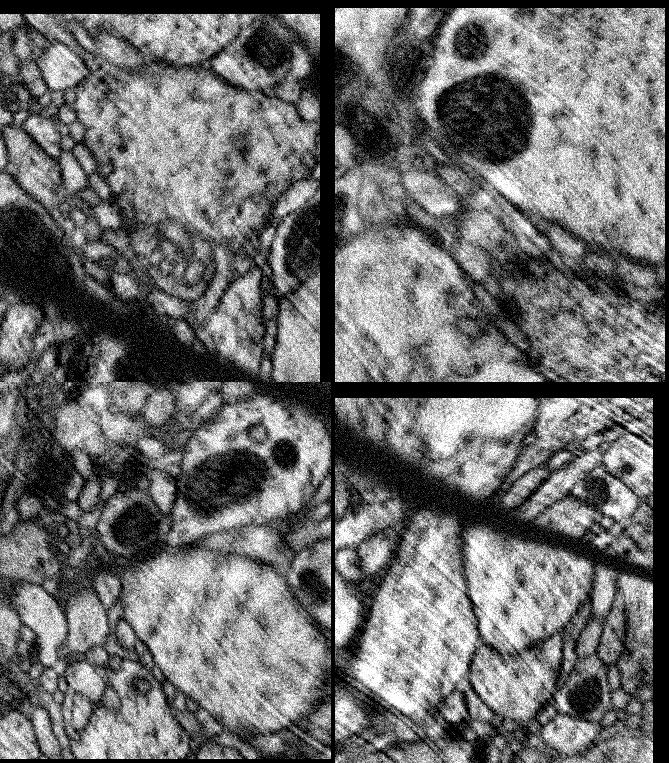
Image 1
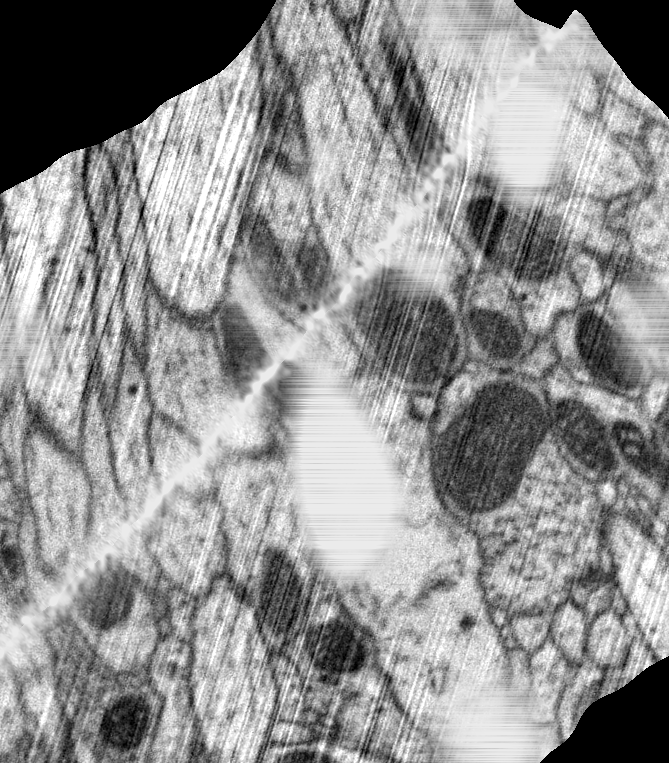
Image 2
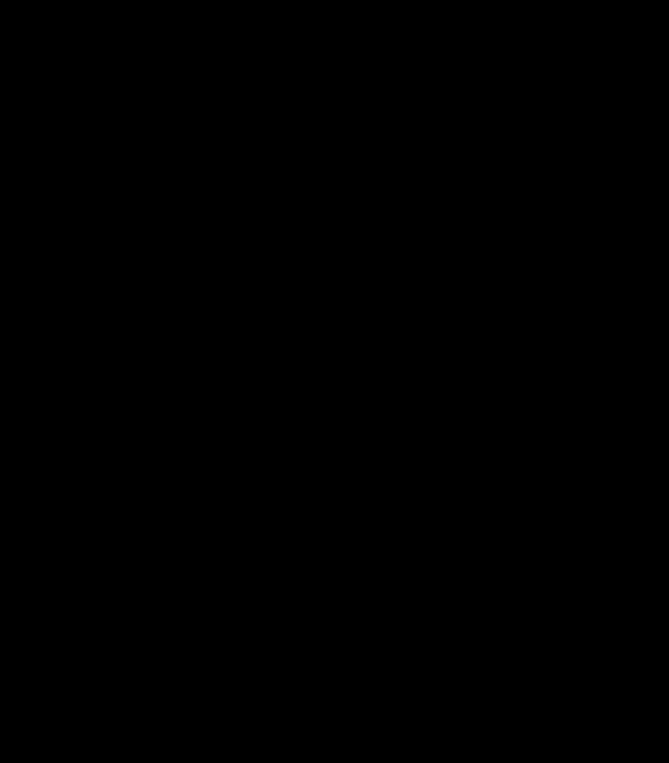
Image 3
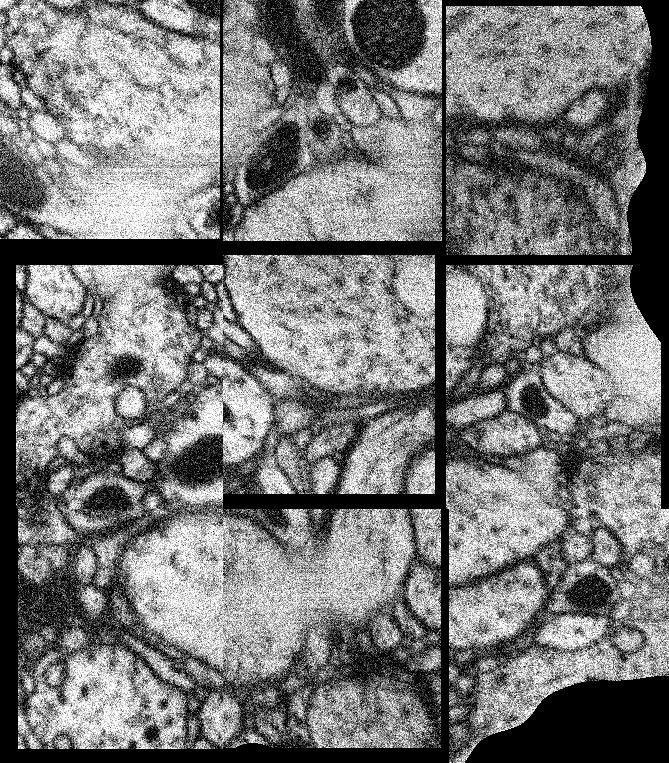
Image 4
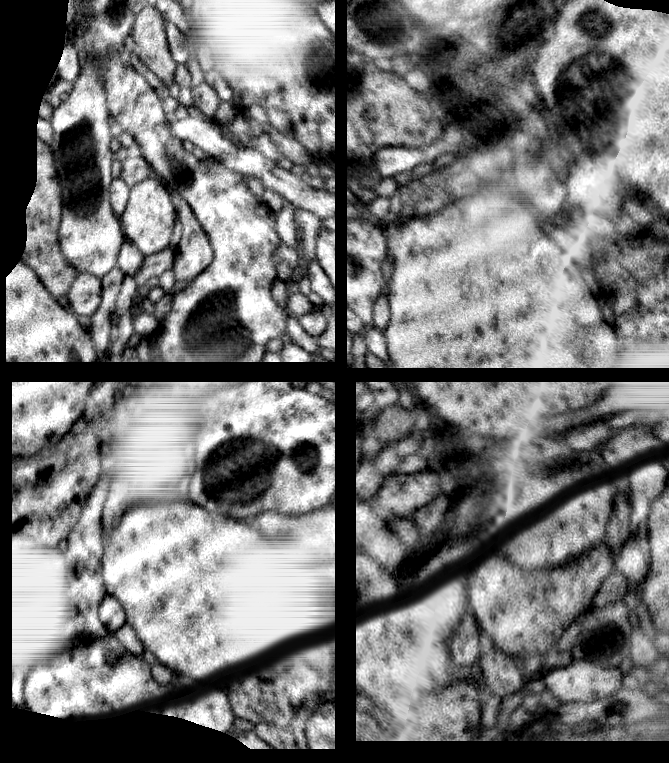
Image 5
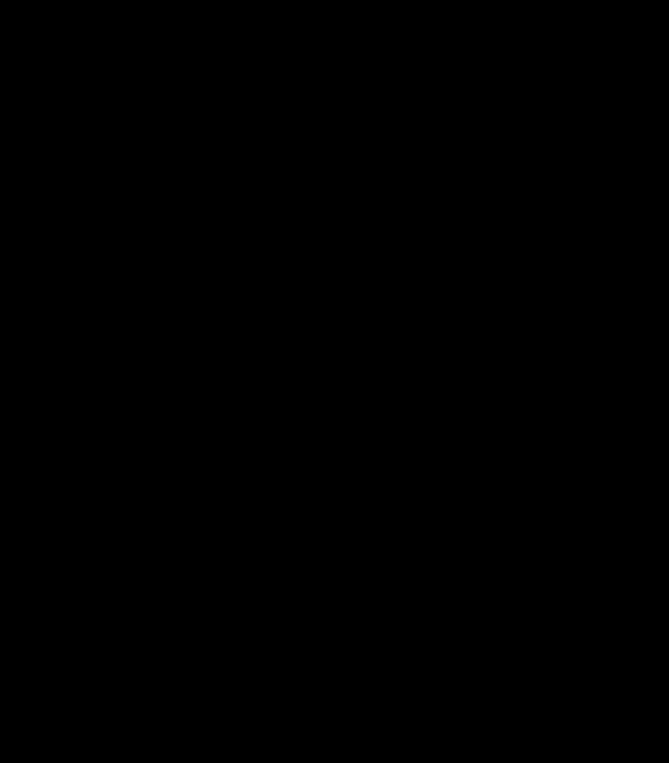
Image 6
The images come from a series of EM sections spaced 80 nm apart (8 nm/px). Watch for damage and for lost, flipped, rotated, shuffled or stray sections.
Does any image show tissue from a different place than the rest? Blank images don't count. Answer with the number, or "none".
2

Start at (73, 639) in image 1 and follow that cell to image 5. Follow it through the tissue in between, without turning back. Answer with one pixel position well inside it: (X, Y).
(84, 556)

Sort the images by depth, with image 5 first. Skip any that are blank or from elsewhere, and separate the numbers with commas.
5, 1, 4

